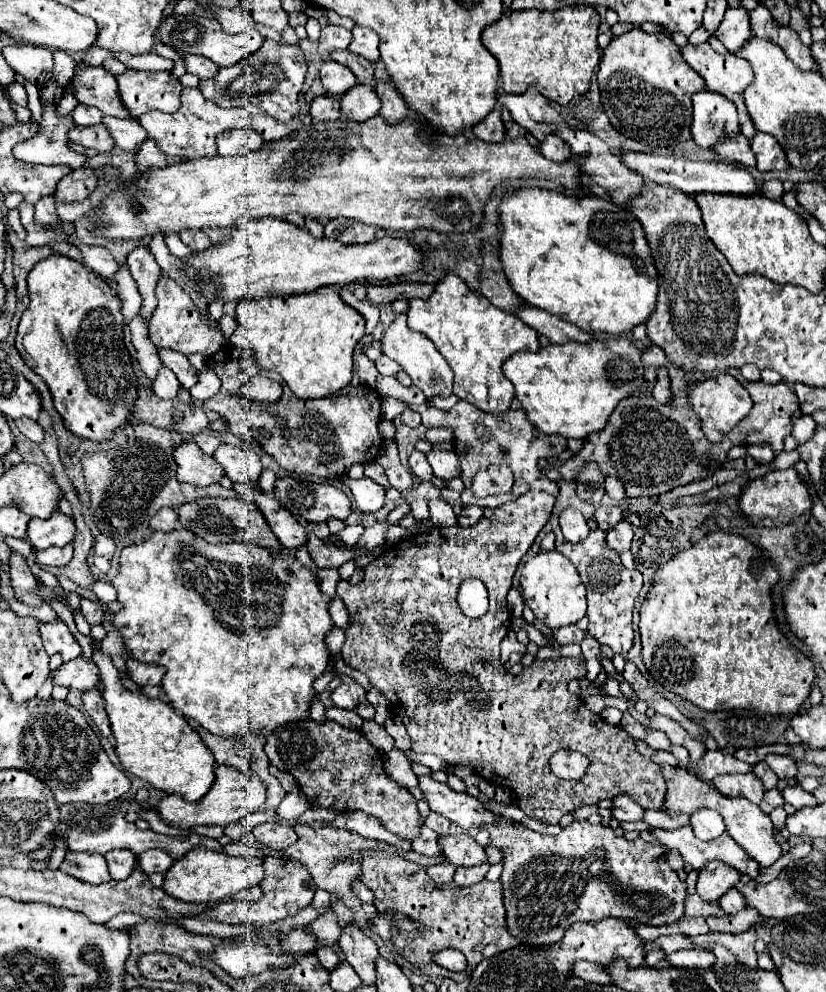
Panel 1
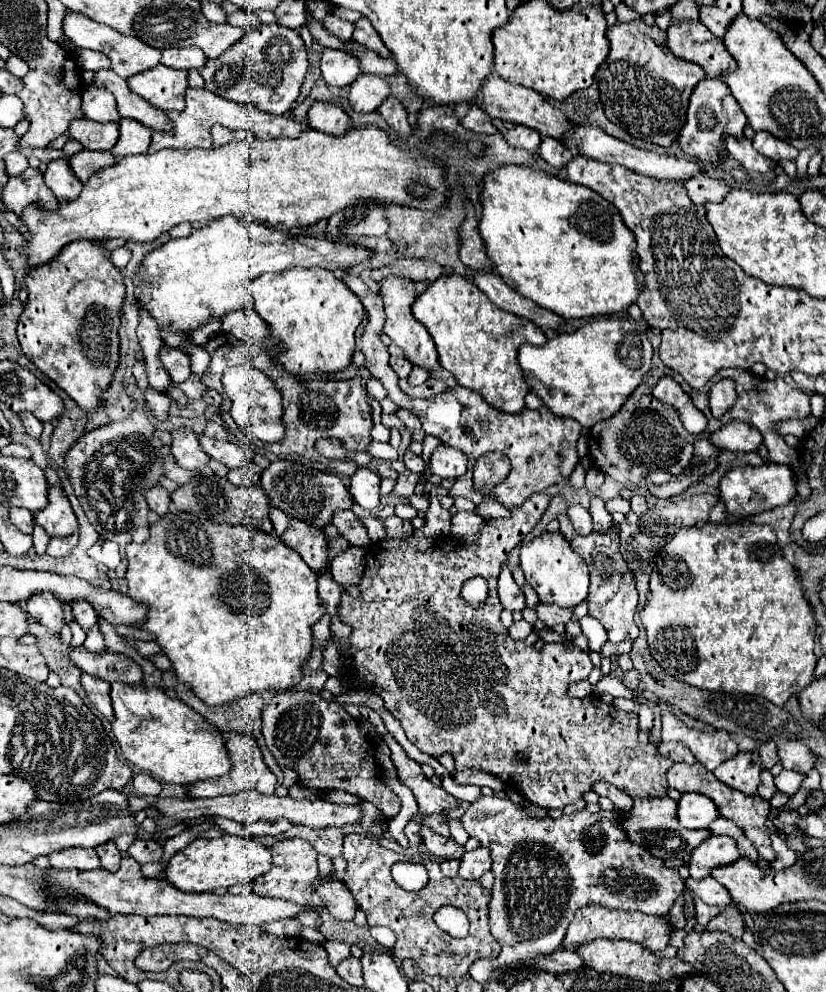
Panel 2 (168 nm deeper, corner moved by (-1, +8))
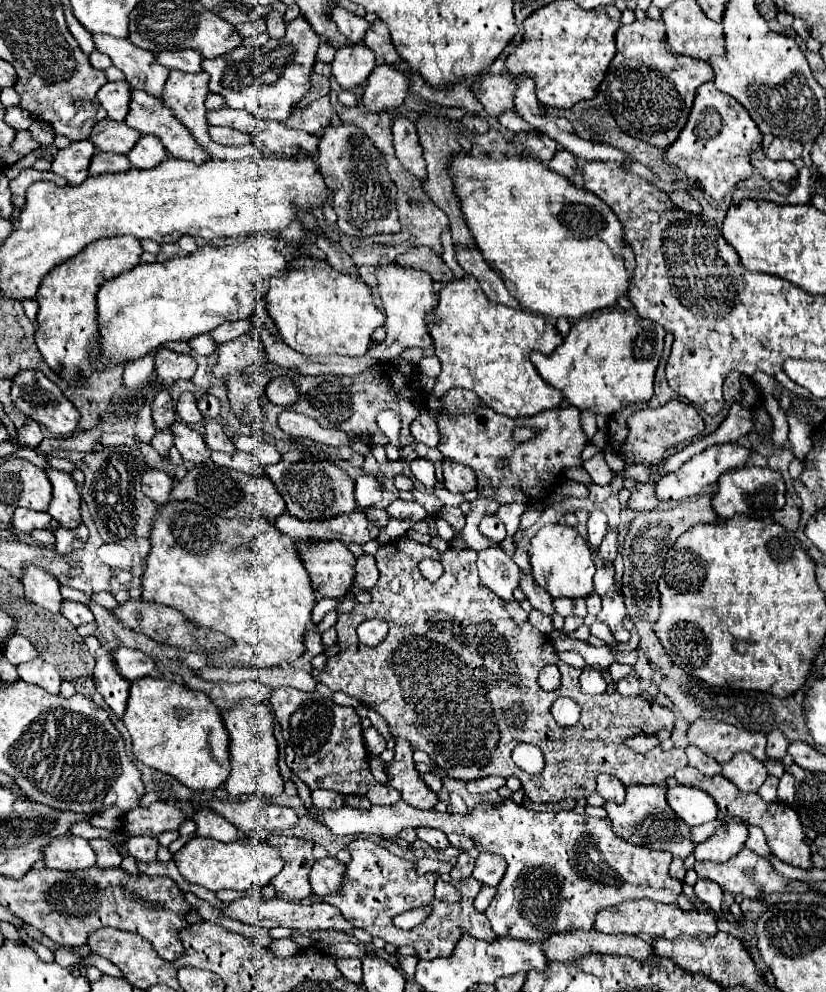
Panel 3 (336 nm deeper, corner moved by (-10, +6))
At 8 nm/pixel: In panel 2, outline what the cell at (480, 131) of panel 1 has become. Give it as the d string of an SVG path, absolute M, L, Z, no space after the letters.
M472 105L472 107L470 107L470 113L468 113L464 119L460 119L460 123L462 123L466 129L474 131L474 133L492 135L492 133L498 131L498 129L492 125L492 119L490 119L490 117L482 111L482 107L478 107L478 105Z

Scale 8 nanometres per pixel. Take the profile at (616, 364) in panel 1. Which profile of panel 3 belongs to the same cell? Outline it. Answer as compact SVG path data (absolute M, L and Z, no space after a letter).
M597 311L577 319L565 341L551 355L533 351L531 363L579 411L591 409L593 413L611 415L621 407L653 397L653 377L663 353L663 337L663 327L641 319L637 313Z

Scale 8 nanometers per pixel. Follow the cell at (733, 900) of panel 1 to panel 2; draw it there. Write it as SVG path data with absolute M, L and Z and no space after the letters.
M692 877L686 879L686 885L690 887L690 891L694 895L698 895L706 905L720 905L720 907L726 907L732 903L730 899L730 893L726 891L726 887L722 887L722 883L718 883L716 879L702 879L702 881L696 881Z

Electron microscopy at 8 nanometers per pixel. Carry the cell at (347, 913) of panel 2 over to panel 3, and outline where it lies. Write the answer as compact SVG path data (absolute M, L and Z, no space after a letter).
M335 857L317 859L309 873L309 883L313 887L313 893L327 895L327 893L339 891L343 873L345 873L345 865L341 861L337 861Z

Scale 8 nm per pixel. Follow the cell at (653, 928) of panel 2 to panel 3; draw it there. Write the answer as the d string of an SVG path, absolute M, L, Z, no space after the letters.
M627 901L627 903L621 903L617 907L599 911L597 921L595 921L595 929L601 933L629 933L629 935L647 933L651 937L675 939L679 935L699 935L699 933L715 935L717 933L717 919L707 911L697 911L697 909L683 911L677 903L663 905L663 903L653 903L653 901Z

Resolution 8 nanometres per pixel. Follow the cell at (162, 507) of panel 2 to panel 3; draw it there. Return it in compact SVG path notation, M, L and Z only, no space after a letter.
M147 467L141 475L141 485L143 485L143 493L155 501L157 505L165 505L169 501L169 493L173 489L173 479L163 473L161 469L153 469Z

